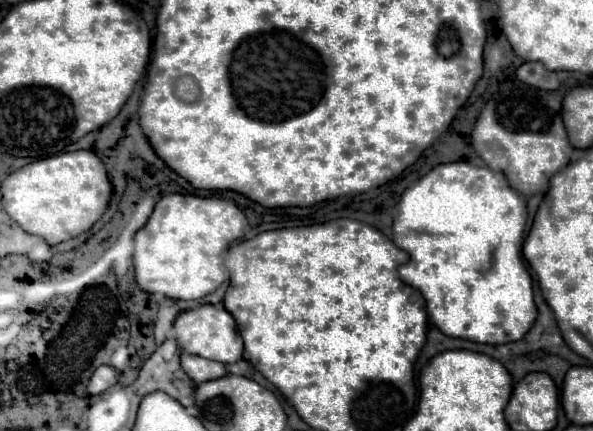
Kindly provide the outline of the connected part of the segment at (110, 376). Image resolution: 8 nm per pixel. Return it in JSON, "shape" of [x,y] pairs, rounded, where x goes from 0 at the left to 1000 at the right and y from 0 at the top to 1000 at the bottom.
{"shape":[[[169,847],[169,852],[155,865],[152,893],[148,893],[145,903],[148,903],[152,916],[169,916],[169,912],[175,912],[179,903],[185,903],[189,893],[196,893],[196,884],[199,884],[196,856],[189,856],[189,852],[182,852],[182,847]]]}

